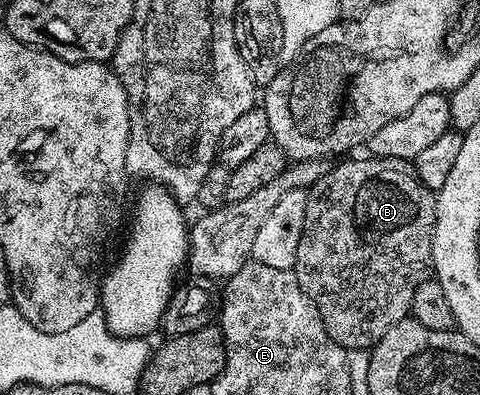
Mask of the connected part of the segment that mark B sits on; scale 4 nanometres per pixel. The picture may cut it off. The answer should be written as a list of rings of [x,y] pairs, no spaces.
[[[377,156],[377,157],[374,157],[374,158],[366,158],[366,159],[367,159],[367,160],[347,160],[347,159],[344,159],[344,160],[343,160],[343,161],[342,161],[342,162],[339,162],[339,163],[343,163],[343,162],[344,162],[344,164],[339,164],[339,165],[337,165],[337,166],[336,166],[336,168],[335,168],[335,165],[334,165],[334,167],[332,167],[332,168],[331,168],[331,169],[330,169],[330,170],[328,170],[328,172],[326,172],[326,173],[325,173],[325,175],[324,175],[324,176],[323,176],[323,177],[322,177],[322,178],[320,178],[320,179],[319,179],[319,181],[317,181],[317,183],[316,183],[316,184],[312,184],[312,185],[310,185],[310,188],[309,188],[309,191],[308,191],[308,192],[307,192],[307,209],[306,209],[306,210],[305,210],[305,230],[304,230],[304,231],[303,231],[303,233],[302,233],[302,234],[301,234],[301,242],[300,242],[300,243],[299,243],[299,245],[298,245],[298,246],[297,246],[297,258],[296,258],[296,259],[295,259],[295,266],[294,266],[294,269],[293,269],[293,271],[294,271],[294,274],[295,274],[295,277],[296,277],[296,278],[297,278],[297,282],[298,282],[298,283],[299,283],[299,285],[300,285],[300,286],[301,286],[301,290],[302,290],[302,291],[303,291],[303,293],[305,293],[305,294],[306,294],[306,295],[307,295],[307,298],[308,298],[308,300],[310,300],[310,302],[311,302],[311,304],[312,304],[312,305],[313,305],[313,306],[314,306],[314,308],[315,308],[315,309],[316,309],[316,310],[317,310],[317,314],[318,314],[318,315],[319,315],[319,317],[320,317],[320,318],[321,318],[321,322],[322,322],[322,323],[323,323],[323,325],[324,325],[324,326],[325,326],[325,330],[329,330],[329,336],[330,336],[330,337],[331,337],[331,338],[333,338],[333,340],[334,340],[334,341],[335,341],[335,342],[337,342],[337,344],[338,344],[338,345],[341,345],[341,346],[342,346],[342,348],[345,348],[345,349],[347,349],[347,350],[348,350],[348,351],[350,351],[350,350],[369,350],[369,349],[371,349],[371,348],[373,348],[373,347],[374,347],[374,346],[375,346],[375,344],[376,344],[376,342],[378,342],[378,341],[380,341],[380,340],[381,340],[381,338],[385,338],[385,334],[389,334],[389,330],[390,330],[390,329],[391,329],[391,328],[392,328],[392,327],[393,327],[393,326],[397,326],[397,322],[401,322],[401,321],[402,321],[402,320],[405,320],[405,319],[408,319],[408,316],[409,316],[409,313],[410,313],[410,311],[411,311],[411,303],[412,303],[412,302],[413,302],[413,294],[414,294],[414,293],[415,293],[415,291],[416,291],[416,290],[417,290],[417,286],[421,286],[421,282],[425,282],[425,281],[426,281],[426,280],[427,280],[427,279],[429,279],[429,273],[430,273],[430,272],[431,272],[431,271],[432,271],[432,268],[433,268],[433,265],[432,265],[432,263],[431,263],[431,255],[432,255],[432,254],[433,254],[433,234],[434,234],[434,233],[435,233],[435,202],[436,202],[436,199],[437,199],[437,196],[436,196],[436,193],[433,193],[433,192],[430,192],[430,191],[429,191],[429,190],[428,190],[428,188],[427,188],[427,187],[425,187],[425,186],[424,186],[424,184],[423,184],[423,183],[422,183],[422,182],[420,182],[420,180],[419,180],[419,175],[417,175],[417,173],[415,173],[415,170],[414,170],[414,167],[413,167],[413,164],[412,164],[412,161],[410,161],[410,160],[394,160],[394,159],[393,159],[393,158],[381,158],[381,157],[380,157],[380,156]]]

